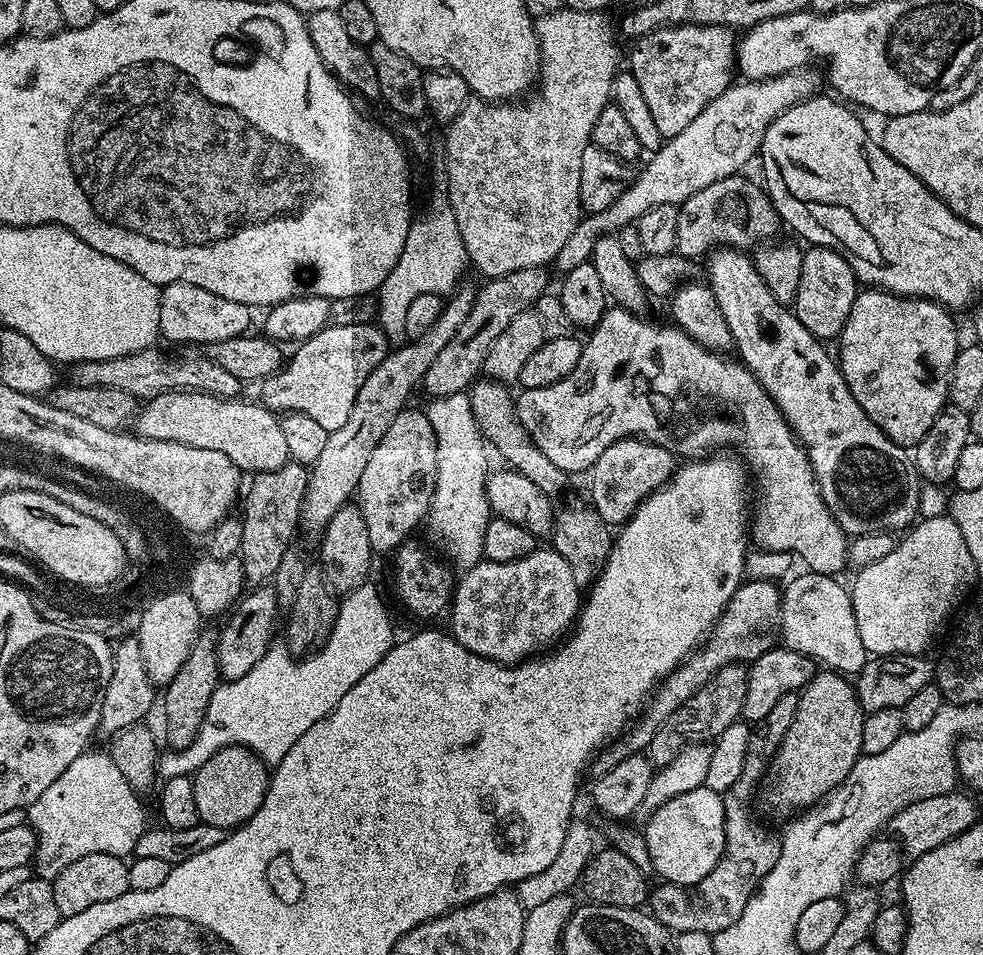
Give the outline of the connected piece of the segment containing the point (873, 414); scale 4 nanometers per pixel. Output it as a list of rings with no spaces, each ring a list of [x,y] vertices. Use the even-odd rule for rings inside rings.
[[[872,286],[867,290],[857,291],[856,301],[850,310],[850,318],[846,322],[844,329],[840,332],[838,337],[838,345],[840,344],[840,356],[838,352],[840,372],[846,378],[850,390],[858,402],[858,406],[862,406],[862,410],[866,410],[868,417],[884,431],[884,435],[892,441],[893,445],[916,445],[917,442],[924,437],[926,430],[930,430],[930,426],[934,426],[934,418],[938,418],[940,411],[949,403],[948,391],[950,390],[950,384],[952,382],[952,371],[954,370],[956,356],[960,353],[962,341],[960,341],[959,334],[956,333],[956,324],[952,321],[952,316],[948,311],[949,309],[945,307],[945,305],[933,299],[898,296],[895,292],[885,292]]]

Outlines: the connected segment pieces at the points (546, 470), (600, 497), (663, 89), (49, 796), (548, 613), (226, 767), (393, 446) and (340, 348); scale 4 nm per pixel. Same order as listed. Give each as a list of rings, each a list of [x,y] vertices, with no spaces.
[[[495,378],[487,379],[477,379],[470,389],[474,418],[478,422],[481,435],[489,445],[492,443],[502,455],[507,456],[507,467],[515,468],[526,478],[530,478],[530,482],[534,482],[534,486],[538,486],[538,490],[545,492],[549,498],[556,497],[559,488],[566,480],[566,474],[561,468],[554,466],[554,462],[550,462],[550,458],[546,458],[546,454],[542,454],[539,446],[532,441],[531,434],[520,432],[520,424],[516,424],[516,420],[512,420],[514,396],[513,393],[508,393],[509,385]]]
[[[643,438],[614,442],[606,446],[602,454],[598,454],[598,462],[594,462],[590,469],[590,475],[587,477],[588,492],[592,495],[590,503],[605,524],[623,525],[649,493],[655,492],[672,479],[677,467],[677,457],[662,444],[653,444],[651,440]]]
[[[681,26],[659,28],[655,32],[639,37],[635,41],[636,49],[632,52],[632,77],[642,89],[642,98],[646,98],[646,106],[650,106],[650,114],[654,114],[656,129],[661,137],[671,138],[686,130],[704,107],[714,98],[718,98],[733,83],[734,49],[733,34],[727,27]]]
[[[85,750],[81,756],[74,758],[62,774],[45,792],[26,809],[26,820],[36,835],[34,851],[34,872],[40,878],[54,878],[70,862],[78,862],[78,858],[86,858],[90,854],[110,854],[127,857],[136,849],[138,838],[146,830],[144,824],[144,804],[134,785],[118,770],[107,751],[92,752]]]
[[[551,546],[537,547],[535,552],[526,554],[526,558],[512,562],[481,559],[472,566],[461,580],[459,577],[452,593],[450,635],[462,646],[466,646],[466,650],[485,656],[488,660],[497,660],[509,666],[521,661],[531,653],[528,652],[531,648],[546,643],[564,630],[566,632],[573,625],[582,606],[582,588],[570,570],[570,562],[566,562],[566,558],[562,558],[562,554],[558,554]]]
[[[237,746],[216,752],[192,776],[200,823],[225,830],[239,828],[262,806],[269,783],[270,774],[264,762],[249,749]]]
[[[423,411],[400,412],[390,422],[390,430],[382,434],[382,442],[374,446],[370,462],[366,462],[358,500],[370,530],[370,542],[377,553],[399,549],[429,515],[434,491],[434,453],[428,449],[428,427],[430,422]]]
[[[375,323],[335,324],[303,341],[297,347],[300,349],[289,360],[287,357],[280,371],[263,385],[263,399],[269,409],[310,414],[327,432],[339,430],[350,418],[358,390],[390,351],[385,329]]]

